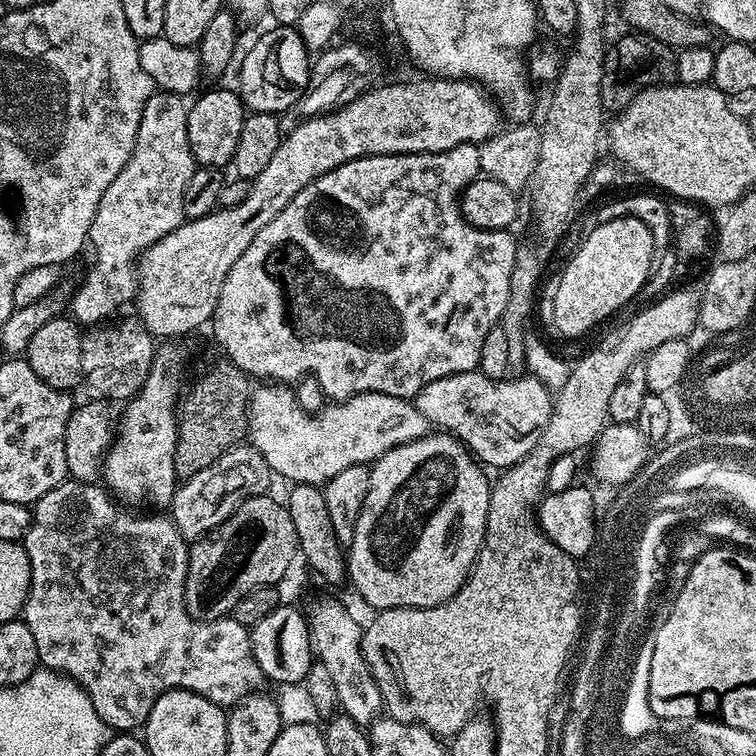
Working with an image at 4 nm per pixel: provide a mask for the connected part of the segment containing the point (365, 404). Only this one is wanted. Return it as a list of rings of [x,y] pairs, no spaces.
[[[272,382],[269,388],[260,388],[251,393],[248,402],[248,431],[252,447],[266,458],[277,477],[285,476],[292,484],[314,484],[323,486],[334,474],[342,474],[346,466],[371,465],[382,454],[402,446],[411,440],[429,435],[430,426],[422,414],[418,414],[415,403],[403,396],[391,396],[381,392],[360,392],[347,397],[346,402],[332,402],[315,415],[300,409],[293,389]]]

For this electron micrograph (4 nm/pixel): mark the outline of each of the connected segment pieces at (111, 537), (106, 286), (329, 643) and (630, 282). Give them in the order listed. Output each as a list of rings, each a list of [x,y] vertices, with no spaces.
[[[69,478],[64,483],[54,486],[54,490],[42,494],[42,498],[36,501],[31,509],[32,521],[22,541],[26,554],[30,558],[30,578],[32,579],[28,597],[24,603],[22,619],[24,625],[30,630],[30,634],[34,634],[34,646],[38,646],[40,664],[52,672],[62,672],[75,680],[76,683],[81,684],[94,702],[94,708],[98,710],[102,720],[108,724],[109,729],[120,734],[143,729],[154,702],[158,702],[158,698],[163,692],[169,692],[175,688],[190,690],[194,694],[202,694],[202,698],[228,710],[233,704],[240,703],[245,696],[255,693],[259,689],[256,687],[260,683],[265,683],[266,680],[252,653],[252,634],[249,625],[232,619],[231,615],[220,616],[217,620],[193,620],[191,614],[186,610],[184,587],[188,577],[190,544],[177,530],[176,523],[164,514],[139,516],[136,512],[139,511],[129,510],[117,503],[107,487],[96,482],[83,484],[80,480]]]
[[[156,90],[142,110],[132,157],[118,178],[106,186],[106,194],[102,194],[102,202],[98,202],[98,210],[88,231],[92,265],[84,276],[84,285],[72,300],[71,312],[81,325],[99,325],[123,304],[131,305],[135,301],[140,255],[154,246],[154,242],[166,238],[166,234],[173,232],[186,219],[182,194],[186,182],[190,182],[198,167],[192,158],[186,134],[188,109],[185,97]]]
[[[320,600],[312,609],[307,609],[308,633],[312,638],[312,655],[330,674],[334,690],[338,694],[341,713],[362,726],[371,725],[381,715],[380,691],[366,666],[362,654],[364,628],[336,600]]]
[[[630,216],[616,218],[614,221],[606,222],[605,224],[596,224],[593,229],[593,232],[590,233],[589,236],[585,235],[583,239],[581,239],[580,245],[576,247],[575,254],[563,265],[564,273],[561,274],[560,281],[556,284],[556,293],[552,296],[552,324],[564,336],[580,336],[583,332],[590,331],[595,324],[602,323],[607,316],[614,315],[627,300],[632,300],[639,294],[640,287],[648,280],[648,271],[654,268],[651,230],[639,221],[638,218]]]

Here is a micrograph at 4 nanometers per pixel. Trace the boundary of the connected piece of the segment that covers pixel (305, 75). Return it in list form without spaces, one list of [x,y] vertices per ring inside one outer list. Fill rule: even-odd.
[[[274,26],[272,28],[272,30],[264,33],[245,54],[238,72],[236,88],[249,111],[281,115],[286,110],[291,111],[306,91],[312,60],[308,48],[302,42],[300,33],[295,27]]]

